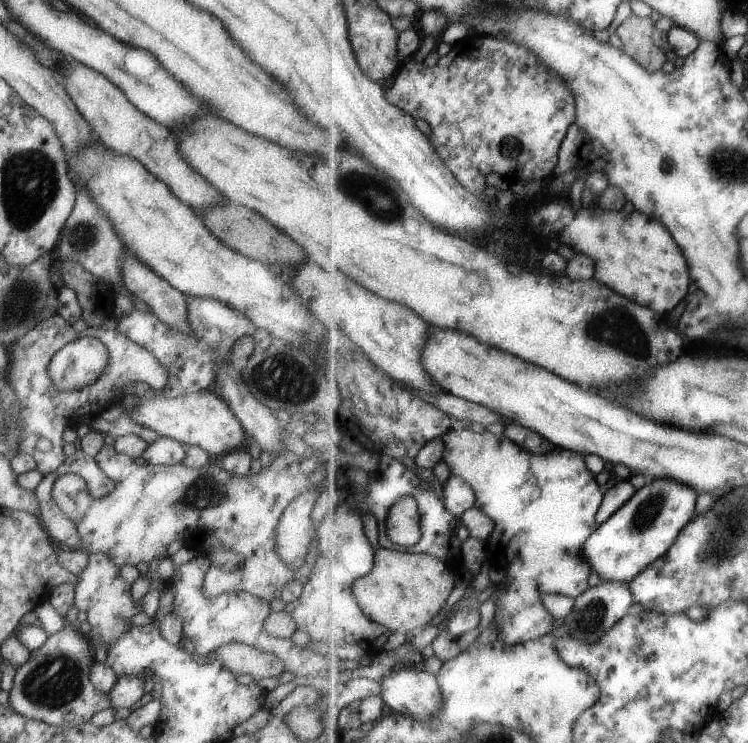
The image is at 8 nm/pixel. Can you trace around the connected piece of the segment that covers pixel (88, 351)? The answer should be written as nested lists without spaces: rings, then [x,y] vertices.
[[[82,337],[52,356],[48,374],[58,390],[78,390],[100,380],[109,360],[109,350],[99,338]]]

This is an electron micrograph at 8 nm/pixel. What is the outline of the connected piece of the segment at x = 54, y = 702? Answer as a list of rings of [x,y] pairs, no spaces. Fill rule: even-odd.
[[[60,584],[52,590],[50,604],[65,619],[65,627],[51,634],[48,640],[32,652],[30,660],[19,666],[9,692],[9,705],[24,718],[36,719],[58,726],[72,727],[88,722],[97,712],[110,708],[109,694],[104,694],[90,682],[90,668],[95,662],[91,644],[80,630],[66,620],[74,602],[74,584]]]

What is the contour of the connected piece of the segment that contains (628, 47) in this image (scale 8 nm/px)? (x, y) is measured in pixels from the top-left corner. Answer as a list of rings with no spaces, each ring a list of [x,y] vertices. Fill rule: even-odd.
[[[633,15],[629,19],[625,20],[618,28],[617,34],[622,38],[624,42],[623,48],[628,54],[636,57],[636,60],[648,68],[650,72],[658,72],[664,68],[664,64],[668,62],[668,56],[664,50],[662,50],[659,41],[659,32],[655,29],[655,24],[652,22],[652,18],[638,17]]]

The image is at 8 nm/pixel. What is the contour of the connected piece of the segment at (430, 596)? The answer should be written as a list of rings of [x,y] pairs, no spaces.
[[[379,547],[374,570],[358,579],[354,592],[368,616],[394,632],[417,632],[442,612],[450,594],[456,588],[454,569],[444,560],[430,553],[412,553],[408,550],[390,550]]]

